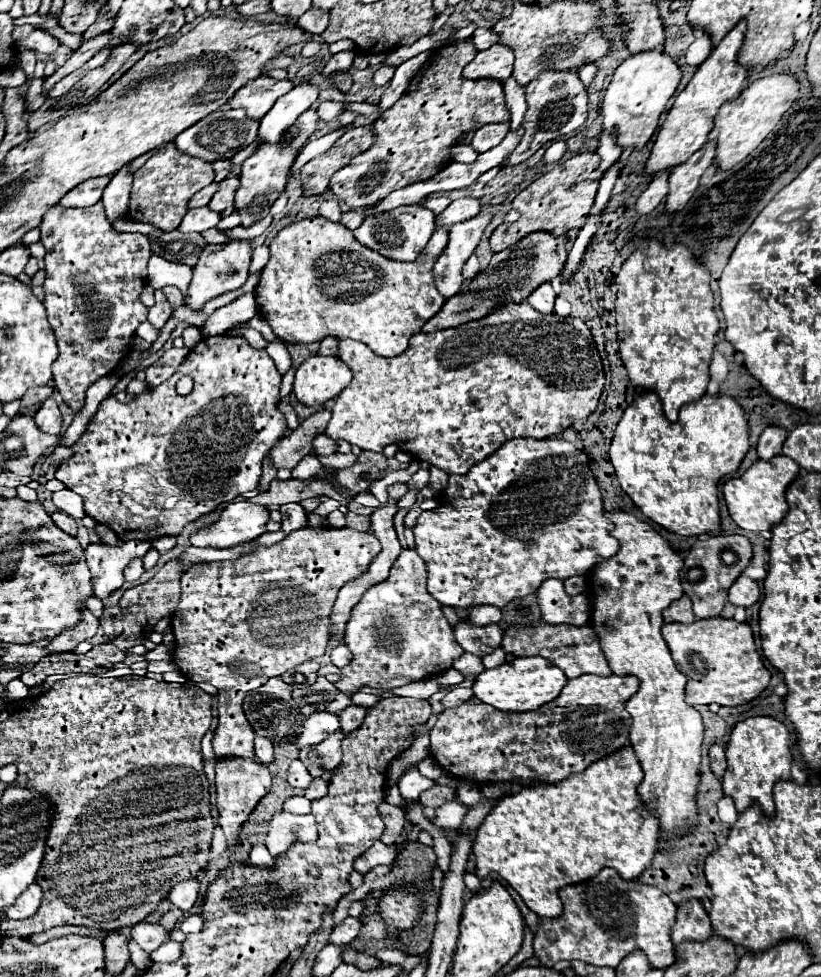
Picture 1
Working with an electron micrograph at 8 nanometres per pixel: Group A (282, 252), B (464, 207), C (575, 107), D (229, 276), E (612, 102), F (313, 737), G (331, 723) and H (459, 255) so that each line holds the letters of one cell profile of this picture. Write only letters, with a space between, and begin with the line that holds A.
A
B
C
D
E
F G
H

